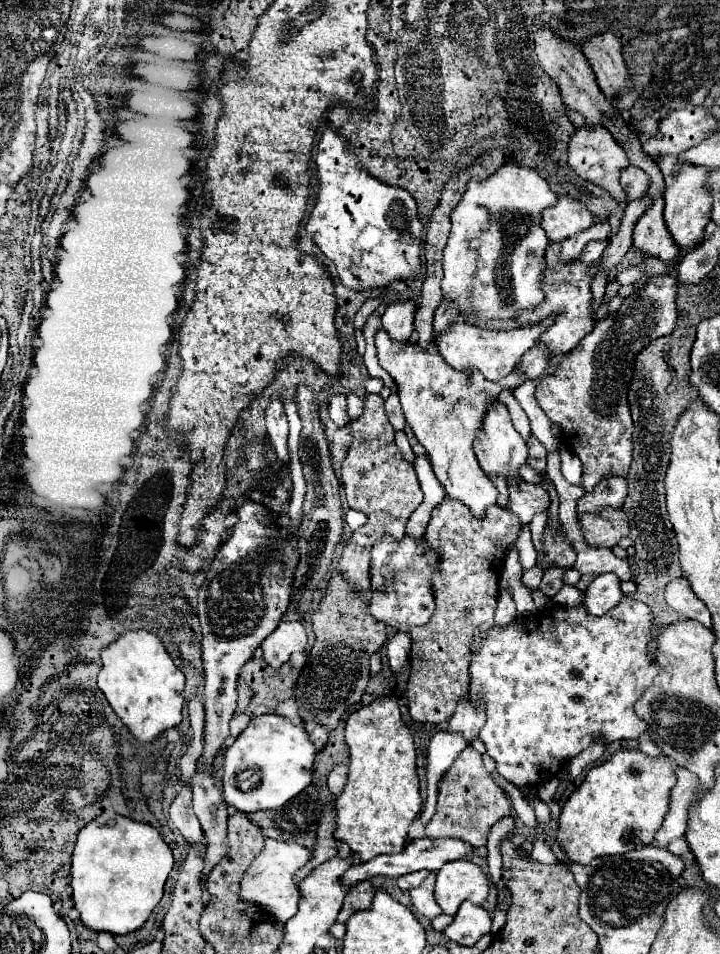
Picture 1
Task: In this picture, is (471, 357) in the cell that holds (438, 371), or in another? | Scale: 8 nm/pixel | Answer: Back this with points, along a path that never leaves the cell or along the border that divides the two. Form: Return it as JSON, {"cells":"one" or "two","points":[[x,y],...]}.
{"cells":"two","points":[[435,350],[441,354],[441,357],[448,363],[448,366],[469,377],[472,376],[474,370],[480,371],[489,381],[498,381],[506,376]]}

